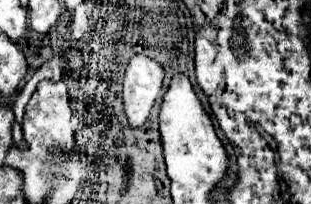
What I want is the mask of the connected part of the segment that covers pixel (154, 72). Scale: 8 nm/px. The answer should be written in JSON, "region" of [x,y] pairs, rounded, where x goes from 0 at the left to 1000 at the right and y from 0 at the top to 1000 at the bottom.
{"region":[[[441,265],[415,294],[395,392],[395,529],[428,627],[460,618],[479,578],[486,520],[518,451],[524,382],[531,353],[498,294],[460,265]]]}

